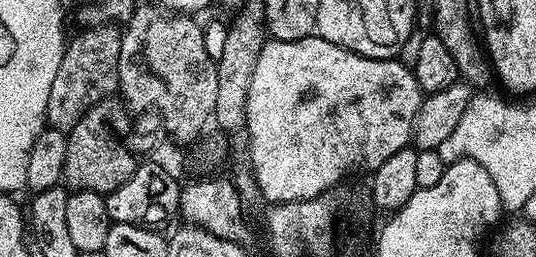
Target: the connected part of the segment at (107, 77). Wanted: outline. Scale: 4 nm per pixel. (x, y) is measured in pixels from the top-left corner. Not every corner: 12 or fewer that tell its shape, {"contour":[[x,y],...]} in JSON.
{"contour":[[122,29],[68,41],[47,120],[74,128],[121,82]]}

